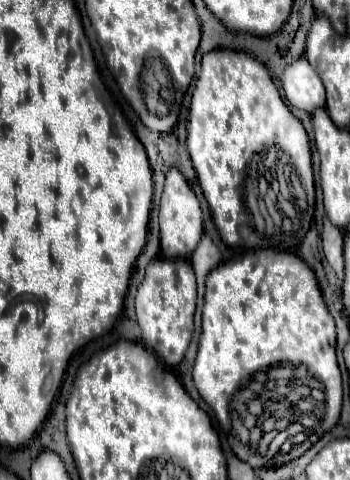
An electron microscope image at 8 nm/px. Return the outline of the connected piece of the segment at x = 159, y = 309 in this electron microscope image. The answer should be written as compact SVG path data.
M157 257L147 265L147 275L137 289L135 297L135 311L137 323L143 331L143 345L157 353L157 357L169 365L177 367L189 347L193 335L193 315L197 305L197 283L193 265L187 259L175 257L165 259Z

